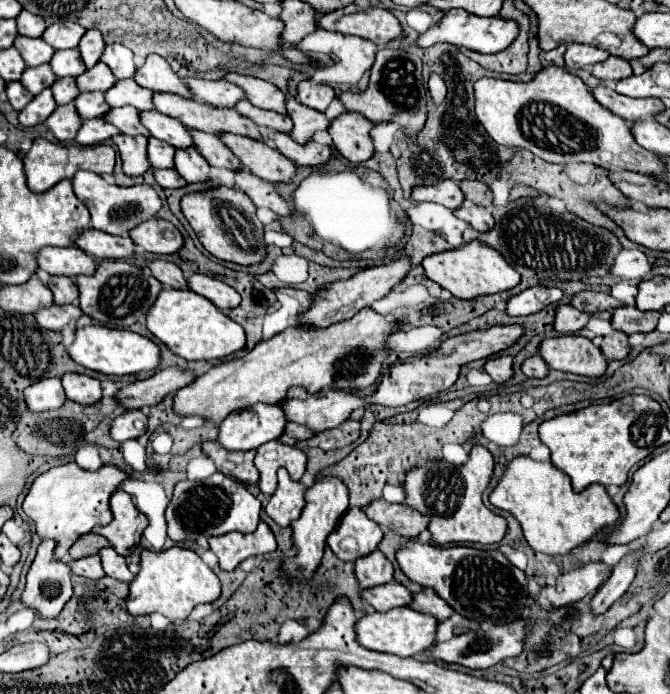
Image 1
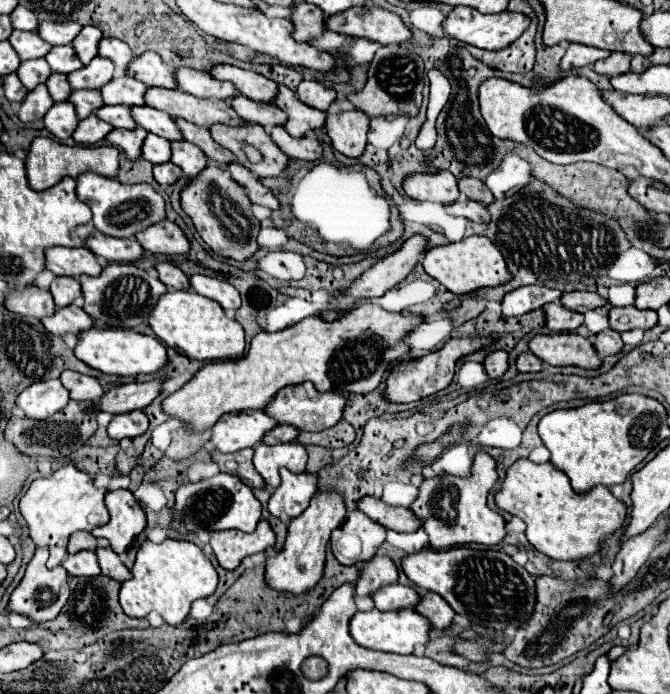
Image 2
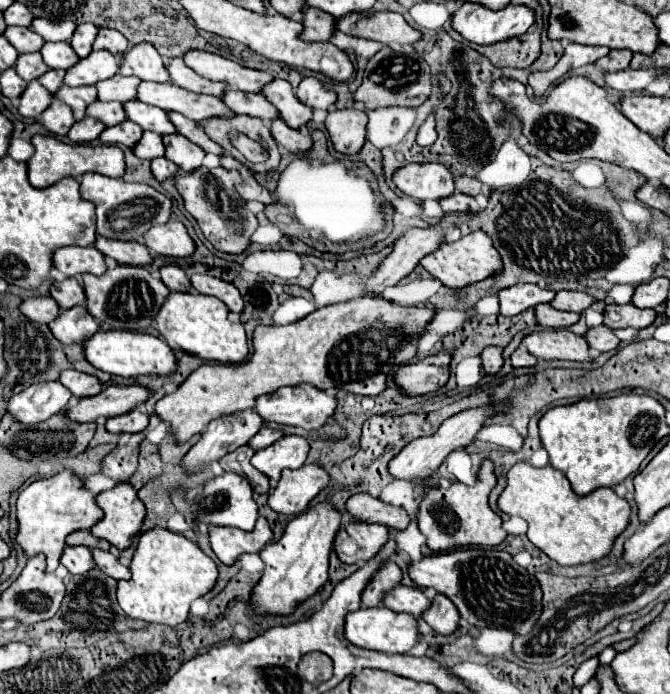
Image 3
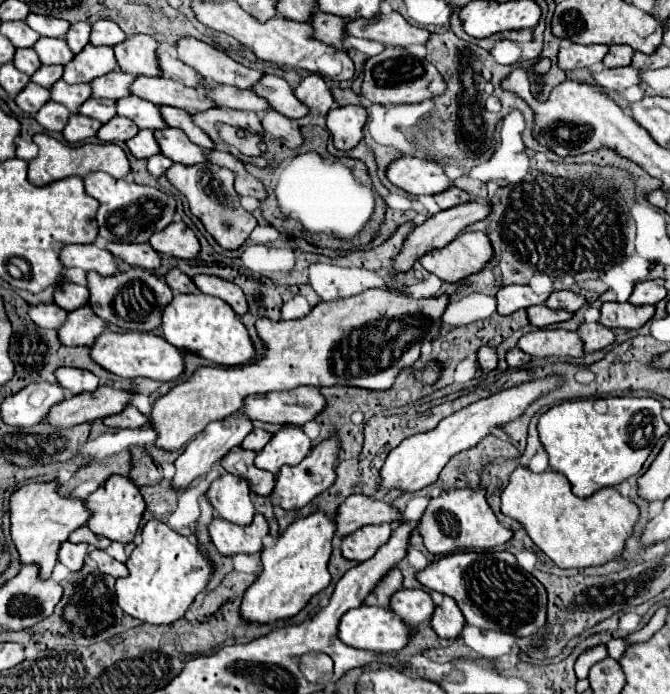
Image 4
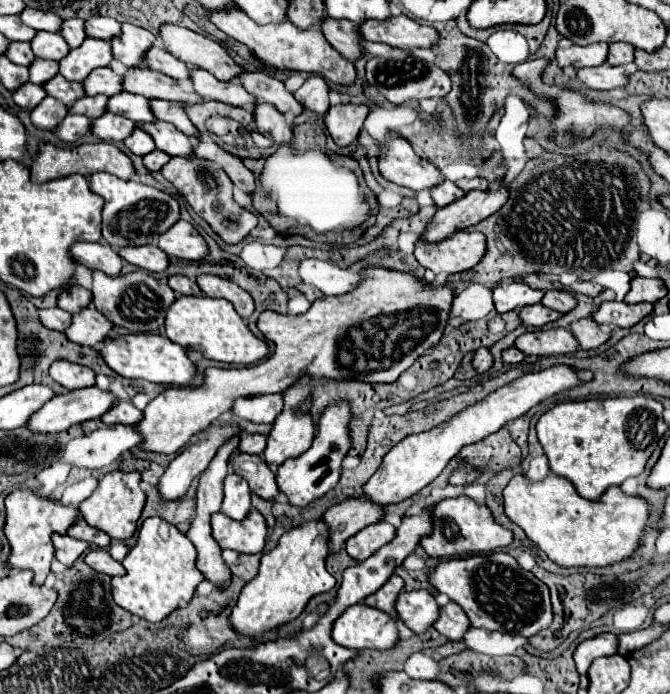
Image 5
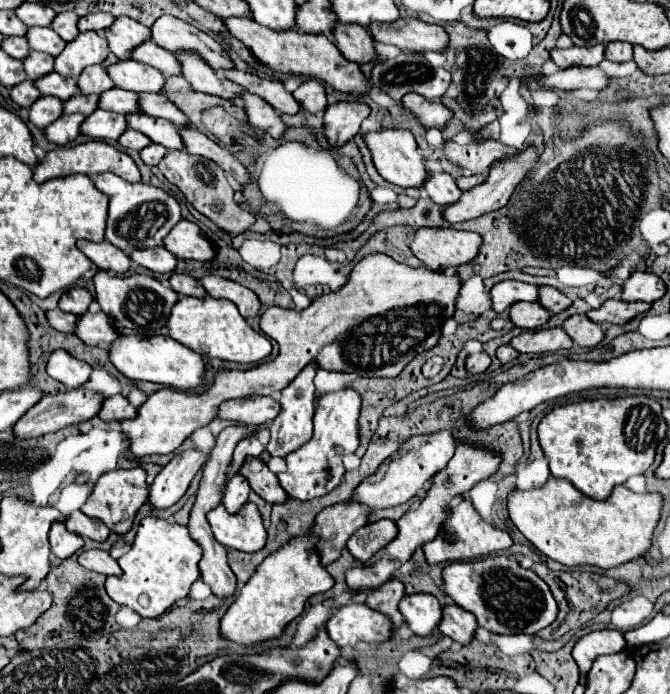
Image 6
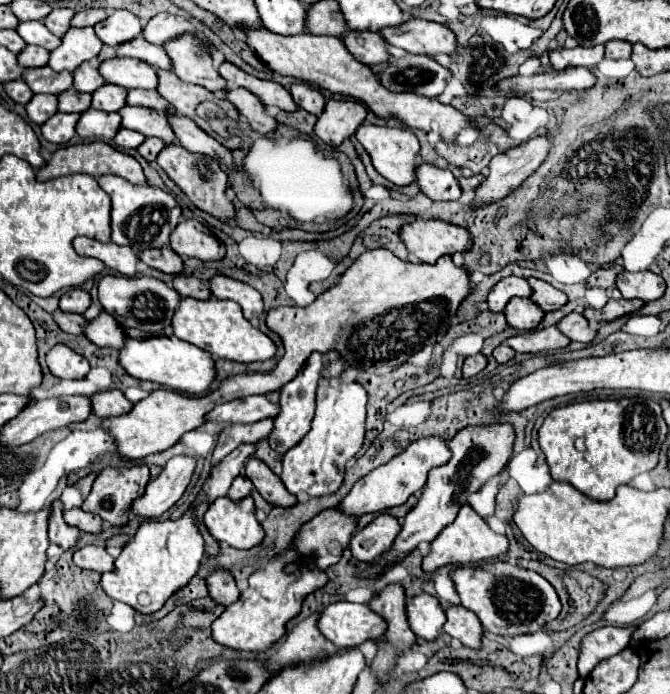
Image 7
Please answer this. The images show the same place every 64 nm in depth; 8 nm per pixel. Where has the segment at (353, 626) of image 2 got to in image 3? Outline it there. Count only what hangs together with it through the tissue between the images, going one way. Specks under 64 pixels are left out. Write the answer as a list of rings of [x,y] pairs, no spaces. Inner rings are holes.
[[[376,606],[376,608],[360,608],[352,614],[348,614],[346,618],[346,638],[360,646],[360,648],[368,648],[368,650],[380,650],[380,652],[398,652],[398,654],[406,654],[416,642],[418,642],[418,620],[410,614],[398,614],[392,612],[384,606]]]

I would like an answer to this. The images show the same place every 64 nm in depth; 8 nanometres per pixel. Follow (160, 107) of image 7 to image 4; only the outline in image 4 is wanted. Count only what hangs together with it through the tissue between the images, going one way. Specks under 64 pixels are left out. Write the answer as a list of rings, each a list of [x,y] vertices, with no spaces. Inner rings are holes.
[[[160,108],[164,112],[164,120],[168,120],[168,126],[180,128],[194,144],[198,144],[204,150],[214,150],[216,144],[192,122],[192,118],[186,112],[180,112],[180,108]]]

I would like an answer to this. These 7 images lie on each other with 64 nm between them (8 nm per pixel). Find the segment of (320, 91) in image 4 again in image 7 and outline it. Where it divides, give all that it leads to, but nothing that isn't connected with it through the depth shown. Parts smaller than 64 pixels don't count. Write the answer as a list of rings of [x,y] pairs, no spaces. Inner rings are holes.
[[[300,82],[300,84],[294,84],[294,86],[292,86],[290,94],[292,94],[292,98],[296,100],[296,104],[298,104],[300,108],[304,108],[306,112],[316,114],[316,116],[322,114],[326,102],[324,102],[324,94],[322,94],[318,88],[314,88],[314,86],[306,84],[306,82]]]

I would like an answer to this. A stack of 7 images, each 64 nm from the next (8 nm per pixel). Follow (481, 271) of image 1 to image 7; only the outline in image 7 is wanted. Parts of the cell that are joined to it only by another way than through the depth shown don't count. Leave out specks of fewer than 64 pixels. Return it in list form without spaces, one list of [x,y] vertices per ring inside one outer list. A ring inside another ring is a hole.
[[[414,220],[402,228],[408,252],[426,264],[436,264],[442,256],[464,254],[472,248],[472,234],[466,228],[442,220]]]

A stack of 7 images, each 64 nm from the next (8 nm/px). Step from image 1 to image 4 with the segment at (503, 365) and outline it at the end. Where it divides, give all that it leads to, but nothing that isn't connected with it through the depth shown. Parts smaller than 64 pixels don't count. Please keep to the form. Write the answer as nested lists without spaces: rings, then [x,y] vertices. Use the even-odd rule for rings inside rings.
[[[482,346],[478,350],[478,364],[484,372],[490,372],[498,366],[498,356],[496,356],[496,348],[492,346]]]

